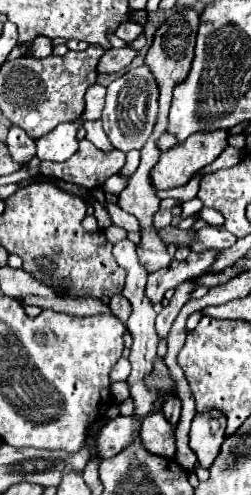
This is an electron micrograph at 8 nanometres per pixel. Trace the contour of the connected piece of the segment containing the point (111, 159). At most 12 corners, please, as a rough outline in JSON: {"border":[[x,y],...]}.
{"border":[[88,140],[66,162],[40,162],[40,174],[80,188],[104,186],[126,154],[100,154]]}

